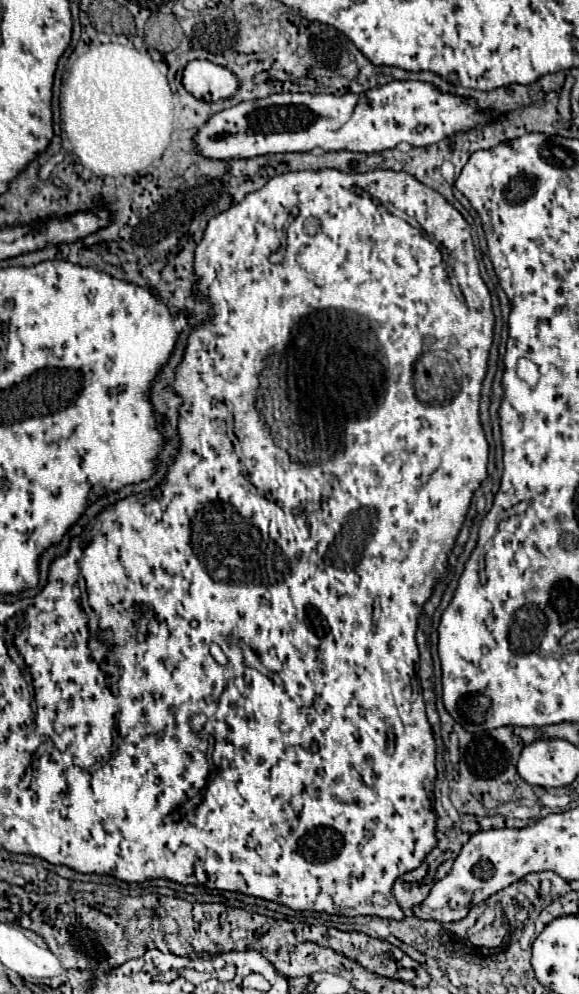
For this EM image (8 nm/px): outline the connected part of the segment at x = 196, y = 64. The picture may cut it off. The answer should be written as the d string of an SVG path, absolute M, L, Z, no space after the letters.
M193 60L185 66L183 86L199 100L217 102L231 98L239 86L239 80L223 66L211 64L207 60Z

